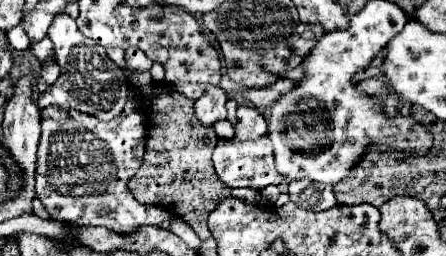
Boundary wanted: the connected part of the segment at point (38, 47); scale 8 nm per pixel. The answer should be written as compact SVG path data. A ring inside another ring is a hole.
M46 36L44 40L40 40L40 42L32 42L32 44L30 44L30 50L34 52L34 56L36 56L38 60L54 58L54 48L52 48L52 42L50 42L48 36Z

